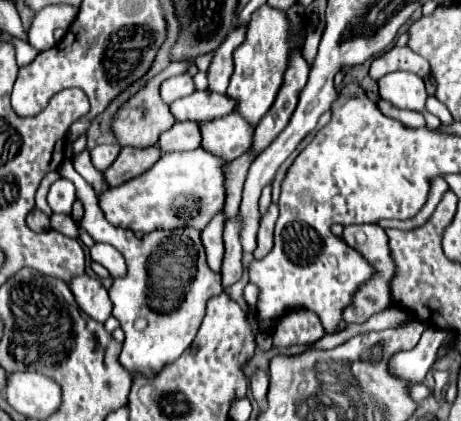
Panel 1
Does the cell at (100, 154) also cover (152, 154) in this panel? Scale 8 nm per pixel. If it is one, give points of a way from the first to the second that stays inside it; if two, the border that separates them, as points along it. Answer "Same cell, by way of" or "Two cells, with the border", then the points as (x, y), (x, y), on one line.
Two cells, with the border (101, 172), (105, 171), (110, 165), (112, 165), (112, 163), (116, 160), (116, 157), (118, 157), (118, 155), (120, 154), (121, 148)

